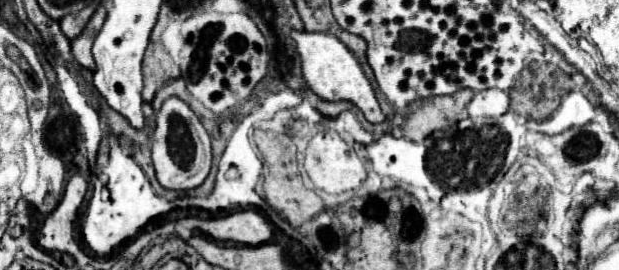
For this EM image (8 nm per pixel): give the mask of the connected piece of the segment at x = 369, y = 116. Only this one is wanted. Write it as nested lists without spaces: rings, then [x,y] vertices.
[[[291,31],[293,41],[297,43],[297,51],[301,57],[301,71],[315,95],[323,101],[351,101],[355,103],[369,123],[381,123],[383,113],[379,109],[377,97],[369,79],[365,77],[361,65],[353,57],[353,53],[331,33],[307,33],[307,31]]]

